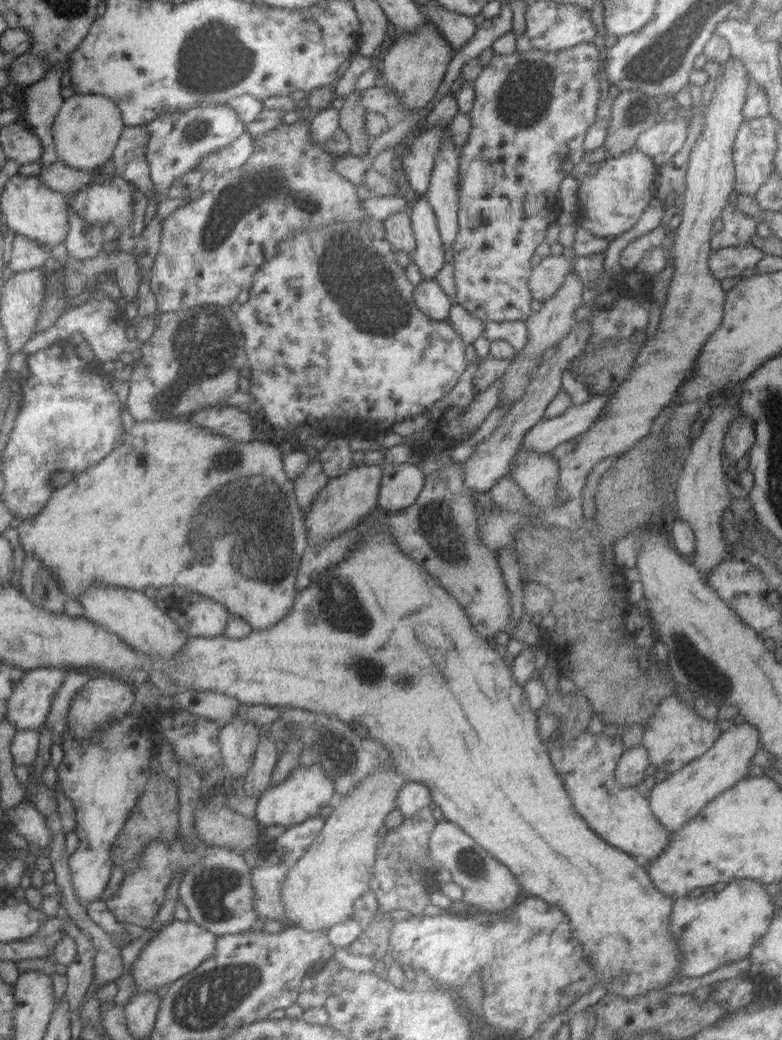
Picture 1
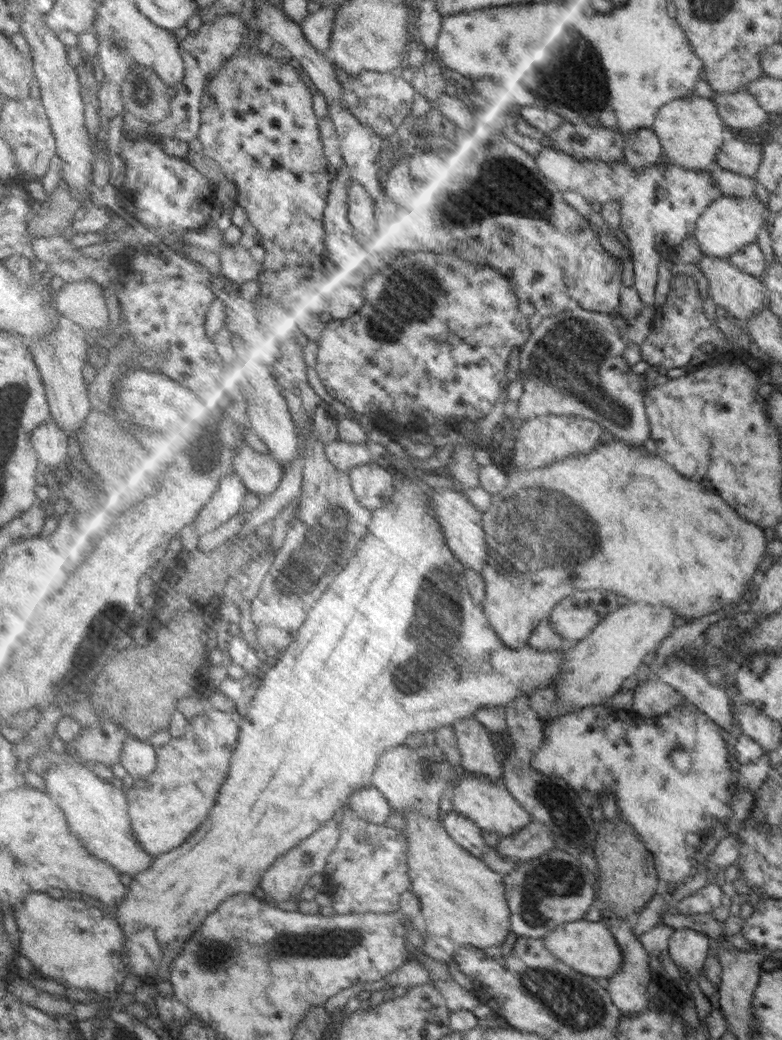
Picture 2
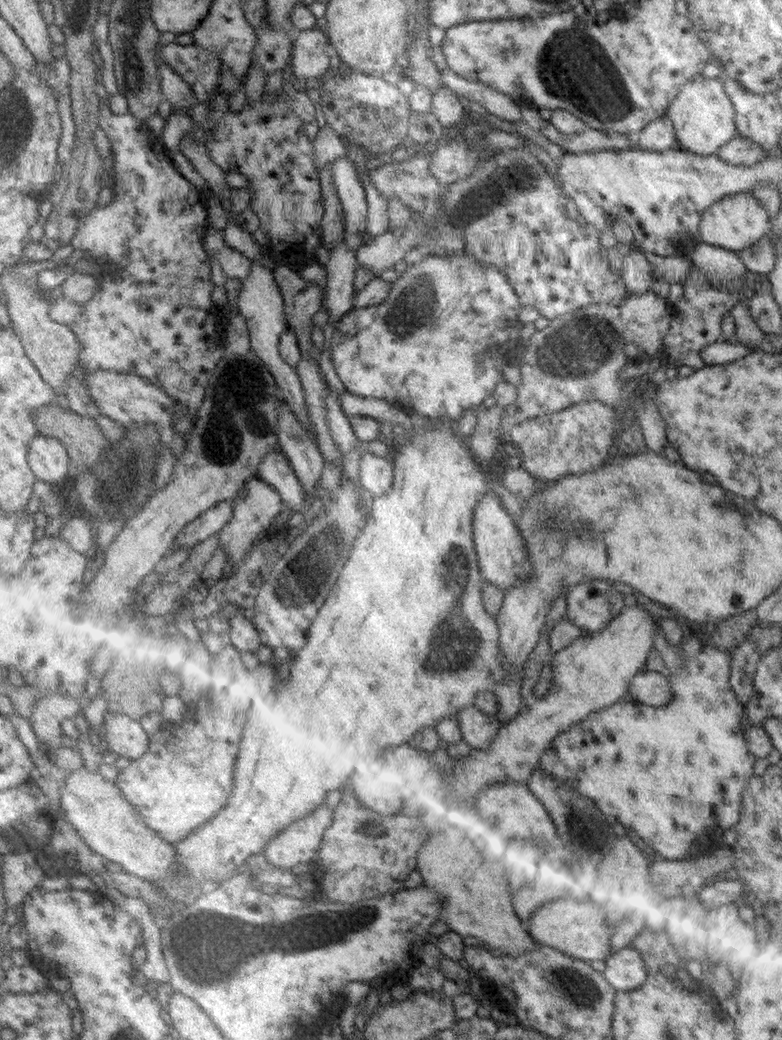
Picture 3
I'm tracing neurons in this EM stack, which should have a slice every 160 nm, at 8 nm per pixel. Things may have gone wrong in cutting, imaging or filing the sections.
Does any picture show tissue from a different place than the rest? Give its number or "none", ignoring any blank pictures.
none

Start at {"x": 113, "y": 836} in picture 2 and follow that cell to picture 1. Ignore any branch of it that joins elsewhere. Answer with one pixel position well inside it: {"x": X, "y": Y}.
{"x": 677, "y": 799}

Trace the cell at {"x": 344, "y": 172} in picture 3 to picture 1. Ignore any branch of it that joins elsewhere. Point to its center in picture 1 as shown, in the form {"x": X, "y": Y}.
{"x": 429, "y": 254}

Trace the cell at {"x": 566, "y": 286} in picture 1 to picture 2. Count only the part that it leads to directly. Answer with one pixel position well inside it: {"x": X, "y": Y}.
{"x": 269, "y": 418}

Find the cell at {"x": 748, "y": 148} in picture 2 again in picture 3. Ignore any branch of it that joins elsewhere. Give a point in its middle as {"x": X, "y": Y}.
{"x": 739, "y": 152}

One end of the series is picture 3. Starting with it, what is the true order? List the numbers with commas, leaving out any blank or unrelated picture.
3, 2, 1

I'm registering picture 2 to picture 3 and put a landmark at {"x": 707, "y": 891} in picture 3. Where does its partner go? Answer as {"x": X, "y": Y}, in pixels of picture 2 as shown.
{"x": 695, "y": 894}

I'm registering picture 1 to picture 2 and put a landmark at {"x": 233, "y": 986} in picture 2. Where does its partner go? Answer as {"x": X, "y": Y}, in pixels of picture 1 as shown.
{"x": 542, "y": 979}

